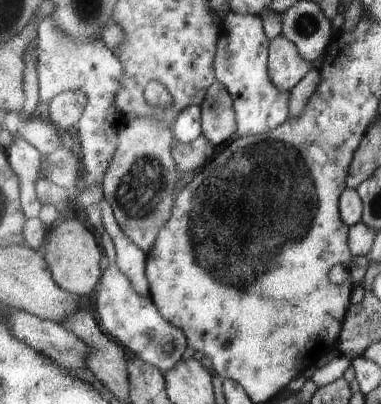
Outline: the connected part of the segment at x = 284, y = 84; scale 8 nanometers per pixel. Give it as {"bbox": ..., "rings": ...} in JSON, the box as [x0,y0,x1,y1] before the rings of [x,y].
{"bbox":[268,35,322,92],"rings":[[[285,35],[271,42],[268,62],[276,85],[290,92],[297,88],[313,69],[322,66],[322,61],[310,63],[304,59],[299,47]]]}

